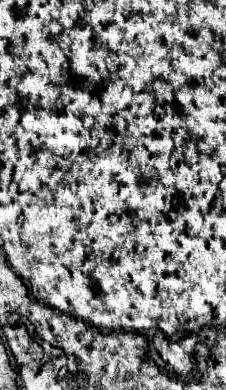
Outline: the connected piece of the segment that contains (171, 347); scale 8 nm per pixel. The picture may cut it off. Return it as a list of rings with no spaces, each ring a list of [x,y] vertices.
[[[154,334],[154,348],[160,352],[164,362],[168,362],[176,374],[186,374],[194,366],[194,346],[196,346],[196,336],[186,336],[180,342],[168,340],[164,334]]]

